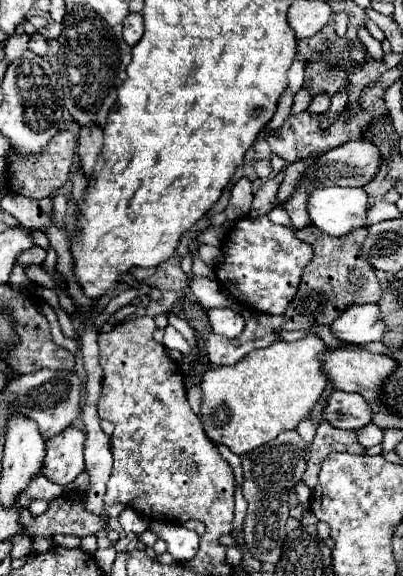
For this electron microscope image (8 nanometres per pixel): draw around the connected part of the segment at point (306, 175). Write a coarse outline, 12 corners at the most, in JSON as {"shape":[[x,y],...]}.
{"shape":[[369,142],[321,154],[283,208],[295,230],[311,224],[307,200],[325,186],[365,186],[381,166]]}

